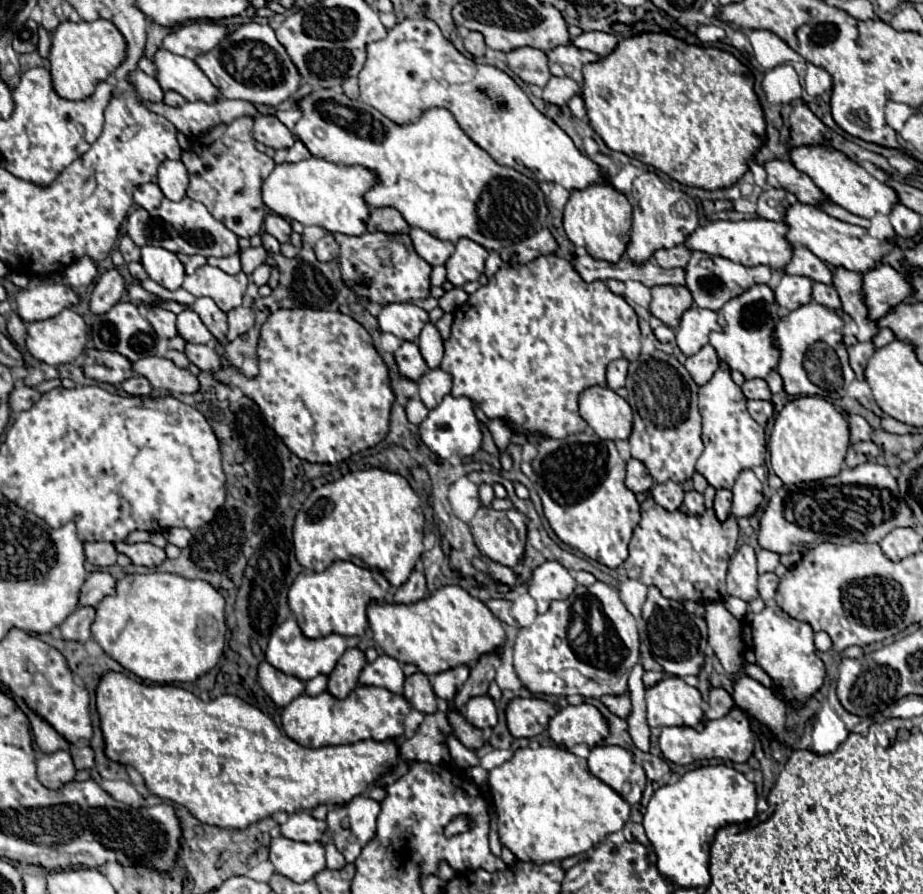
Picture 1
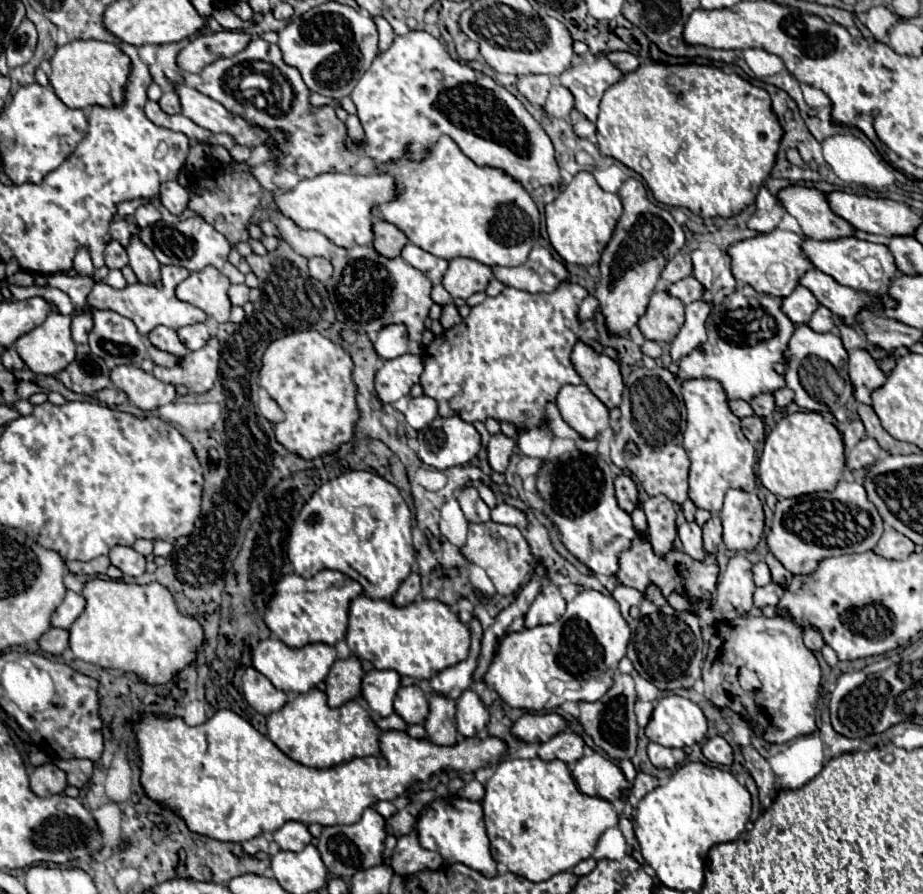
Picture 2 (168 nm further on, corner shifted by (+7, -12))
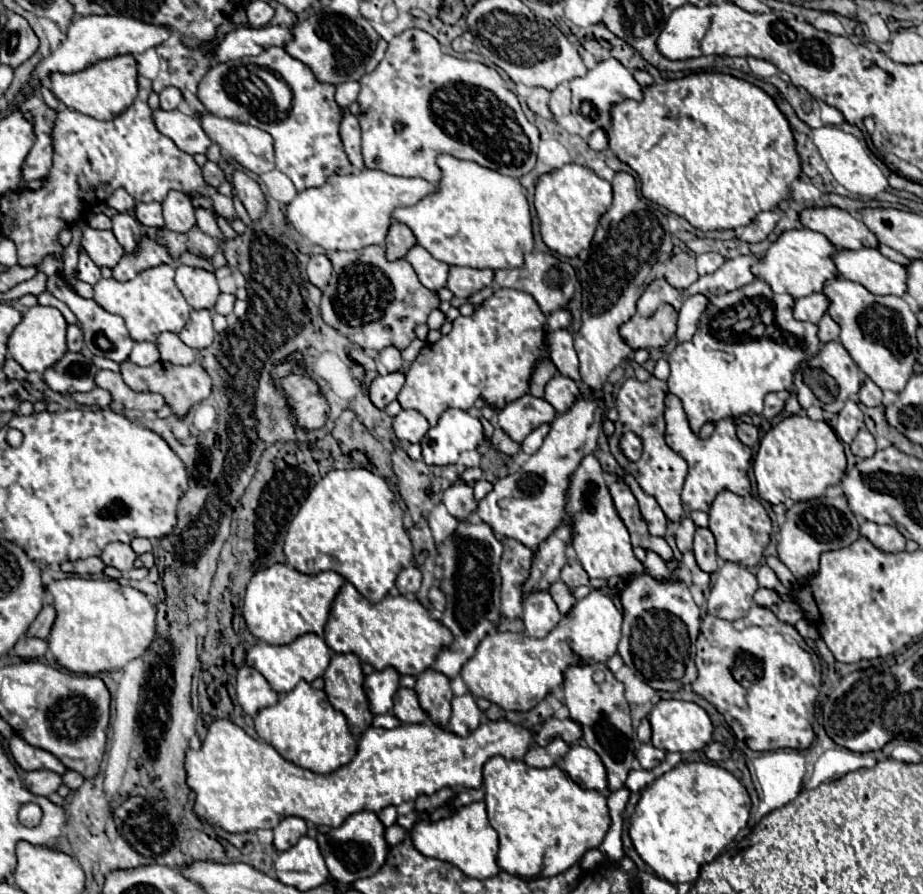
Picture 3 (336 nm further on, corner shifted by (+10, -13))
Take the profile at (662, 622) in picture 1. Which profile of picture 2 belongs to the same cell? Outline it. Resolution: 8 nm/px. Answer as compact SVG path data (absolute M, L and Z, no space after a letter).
M616 588L612 592L614 600L622 610L630 610L632 604L640 608L640 622L634 632L634 648L638 652L642 664L642 676L654 682L660 690L676 690L676 688L692 688L694 682L702 676L702 660L704 660L704 644L700 636L698 616L692 612L674 612L668 606L656 606L646 600L638 590L632 588Z

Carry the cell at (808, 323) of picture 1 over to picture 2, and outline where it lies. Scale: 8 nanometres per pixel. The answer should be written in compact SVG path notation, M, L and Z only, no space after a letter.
M800 324L796 326L790 342L788 342L788 350L784 354L784 360L776 366L776 372L780 376L784 376L786 386L790 390L794 390L794 402L800 408L808 408L812 412L832 412L834 406L838 404L838 396L844 392L846 382L838 376L836 366L840 366L842 358L846 356L846 364L848 364L848 352L842 346L842 340L832 334L832 332L814 332L808 324Z

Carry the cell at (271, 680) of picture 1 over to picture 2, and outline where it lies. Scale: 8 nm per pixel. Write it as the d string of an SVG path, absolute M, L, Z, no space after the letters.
M246 668L244 698L256 712L264 716L274 714L276 710L280 710L286 704L286 694L282 690L276 690L272 682L268 682L268 678L264 678L254 668Z

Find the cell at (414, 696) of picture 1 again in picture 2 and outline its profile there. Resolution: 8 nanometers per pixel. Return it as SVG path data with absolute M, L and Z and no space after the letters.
M416 684L400 688L396 694L394 710L406 724L424 724L428 716L428 698Z

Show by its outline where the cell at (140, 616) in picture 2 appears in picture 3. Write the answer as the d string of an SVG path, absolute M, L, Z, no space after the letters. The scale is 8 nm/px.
M65 577L45 585L57 611L55 623L47 637L49 651L57 663L73 673L97 675L125 667L129 661L143 655L155 635L155 607L147 597L109 579L81 579Z

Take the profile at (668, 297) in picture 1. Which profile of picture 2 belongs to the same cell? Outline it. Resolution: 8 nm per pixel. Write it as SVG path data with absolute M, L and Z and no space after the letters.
M654 292L638 328L648 340L670 342L684 324L684 304L668 292Z

